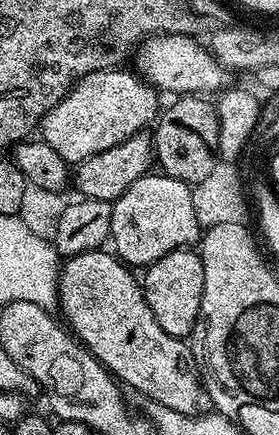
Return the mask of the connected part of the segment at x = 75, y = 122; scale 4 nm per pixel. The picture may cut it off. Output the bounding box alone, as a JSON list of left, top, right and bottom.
[39,70,161,165]

